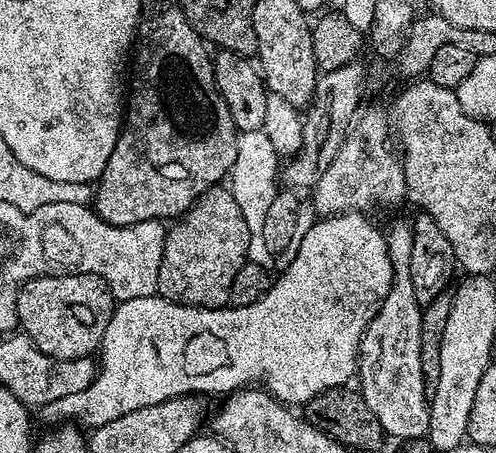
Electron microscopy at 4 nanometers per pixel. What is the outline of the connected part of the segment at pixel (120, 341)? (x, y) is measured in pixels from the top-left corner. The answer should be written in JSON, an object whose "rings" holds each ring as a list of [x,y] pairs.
{"rings":[[[350,212],[317,220],[321,222],[300,235],[295,246],[297,255],[290,260],[289,267],[272,279],[268,292],[246,306],[208,310],[184,306],[157,294],[117,302],[107,332],[103,332],[97,375],[86,390],[72,396],[76,421],[82,427],[96,428],[127,416],[127,412],[135,412],[135,408],[163,404],[163,400],[182,394],[228,396],[250,384],[260,384],[278,402],[297,408],[300,402],[307,404],[331,388],[346,385],[357,370],[357,349],[363,343],[365,329],[393,287],[386,235],[382,231],[380,234],[365,218],[368,217],[364,213]]]}

